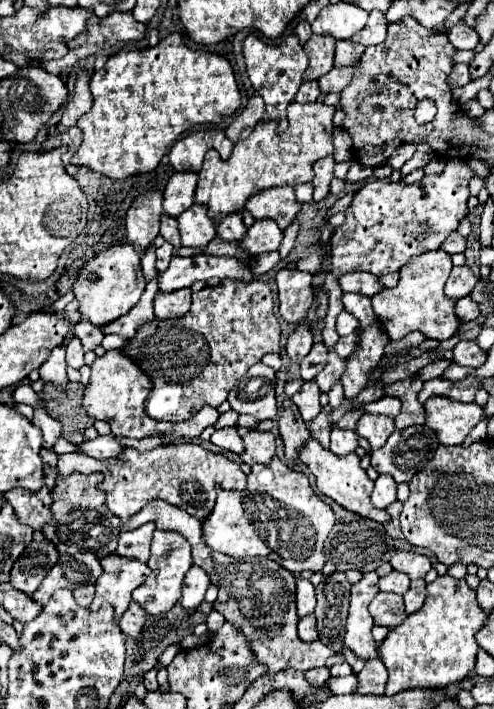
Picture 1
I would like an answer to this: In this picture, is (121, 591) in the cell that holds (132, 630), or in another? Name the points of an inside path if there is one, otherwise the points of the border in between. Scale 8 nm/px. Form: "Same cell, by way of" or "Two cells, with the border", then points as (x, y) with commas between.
Two cells, with the border (118, 622), (119, 619), (124, 615), (124, 612), (126, 612), (126, 610), (128, 609), (128, 606), (133, 601)

